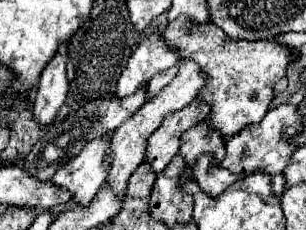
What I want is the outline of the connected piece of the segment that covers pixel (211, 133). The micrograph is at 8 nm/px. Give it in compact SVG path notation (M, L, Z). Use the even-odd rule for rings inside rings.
M207 119L201 121L201 123L197 123L195 127L191 127L187 131L187 135L181 137L181 141L183 143L181 143L179 151L187 159L187 167L185 167L183 179L191 177L191 167L197 161L199 155L213 153L217 163L221 163L223 157L225 157L225 139L223 139L223 135L221 135L219 129L211 127L211 123L207 123Z

